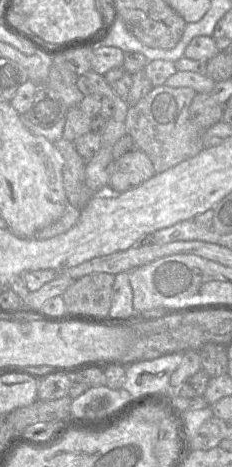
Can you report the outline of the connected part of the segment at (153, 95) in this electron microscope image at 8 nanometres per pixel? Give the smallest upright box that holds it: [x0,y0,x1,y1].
[125,84,204,174]

